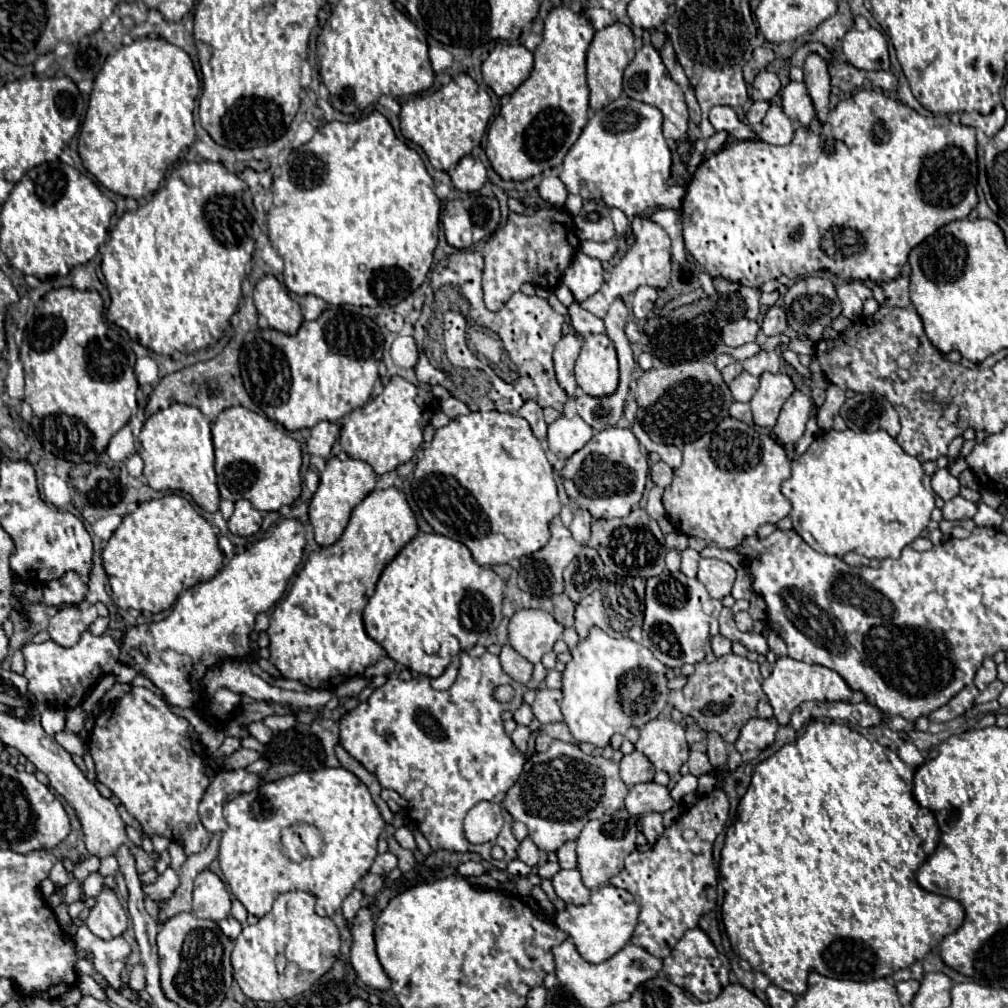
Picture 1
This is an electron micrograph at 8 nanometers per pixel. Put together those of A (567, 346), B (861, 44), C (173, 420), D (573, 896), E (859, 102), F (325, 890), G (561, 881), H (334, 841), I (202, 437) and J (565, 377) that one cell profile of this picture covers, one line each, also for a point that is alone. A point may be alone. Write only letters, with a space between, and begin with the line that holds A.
A J
B
C I
D G
E
F H

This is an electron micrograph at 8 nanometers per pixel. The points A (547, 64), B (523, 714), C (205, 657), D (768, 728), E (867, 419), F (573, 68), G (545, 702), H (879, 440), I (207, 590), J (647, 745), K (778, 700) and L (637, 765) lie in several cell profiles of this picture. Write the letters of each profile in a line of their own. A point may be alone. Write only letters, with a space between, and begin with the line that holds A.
A F
B
C I
D
E
G
H
J
K
L

